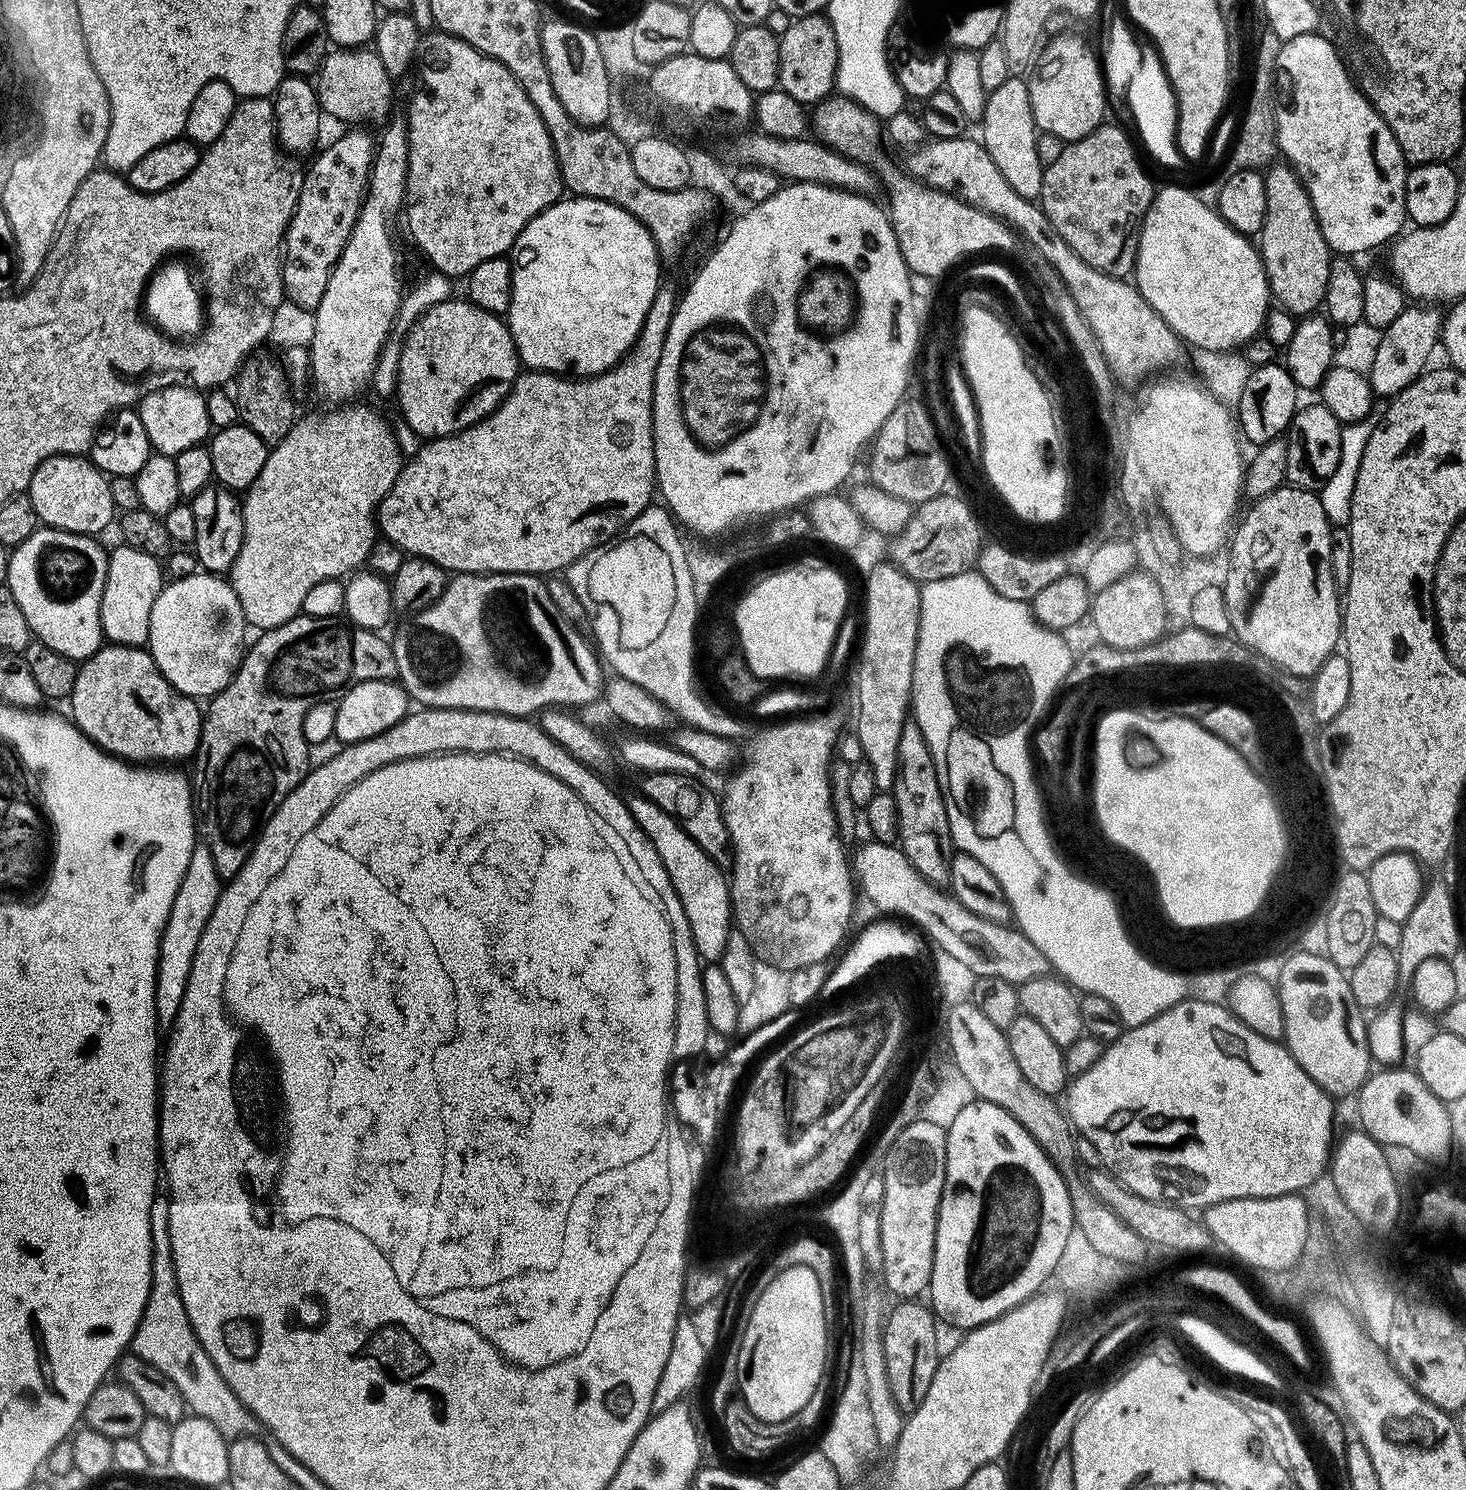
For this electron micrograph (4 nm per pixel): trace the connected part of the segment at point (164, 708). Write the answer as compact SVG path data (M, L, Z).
M108 642L101 646L90 659L83 661L76 669L74 690L70 697L71 704L72 713L70 713L70 716L81 734L93 740L103 752L107 752L110 756L115 756L117 760L127 760L137 766L164 766L169 763L167 760L184 760L187 756L188 759L195 757L196 749L200 746L200 725L202 723L201 705L195 699L191 698L191 696L184 696L182 693L177 692L175 686L171 685L160 672L150 652L140 646Z

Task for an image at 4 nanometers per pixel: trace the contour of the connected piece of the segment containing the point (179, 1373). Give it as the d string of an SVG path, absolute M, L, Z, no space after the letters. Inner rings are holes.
M157 1195L150 1206L150 1234L152 1235L152 1285L150 1298L146 1302L146 1310L140 1319L138 1330L134 1334L130 1348L135 1355L140 1356L150 1366L158 1366L184 1399L184 1407L193 1416L206 1418L218 1434L231 1442L241 1436L265 1435L266 1429L261 1420L240 1401L238 1394L230 1390L226 1378L214 1366L210 1354L198 1342L198 1334L190 1326L190 1318L186 1316L186 1306L182 1306L182 1294L178 1290L176 1267L170 1248L170 1206L167 1195Z

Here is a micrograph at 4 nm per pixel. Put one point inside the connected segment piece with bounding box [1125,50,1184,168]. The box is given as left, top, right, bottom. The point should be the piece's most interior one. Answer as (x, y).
(1152, 101)

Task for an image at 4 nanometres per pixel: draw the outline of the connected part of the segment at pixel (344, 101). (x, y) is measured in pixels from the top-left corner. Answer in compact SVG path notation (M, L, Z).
M338 48L329 51L316 70L314 87L319 98L321 111L328 115L354 124L370 120L385 121L392 109L392 76L385 70L377 51L370 48Z

